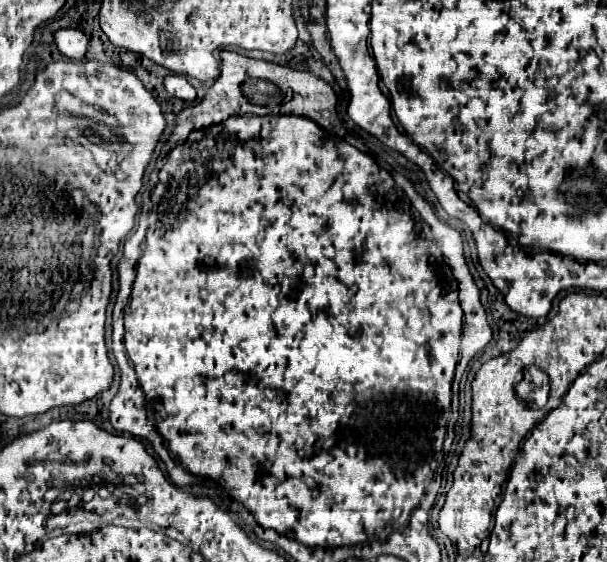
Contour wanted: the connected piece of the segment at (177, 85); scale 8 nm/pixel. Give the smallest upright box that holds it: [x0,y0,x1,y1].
[165,73,195,101]

